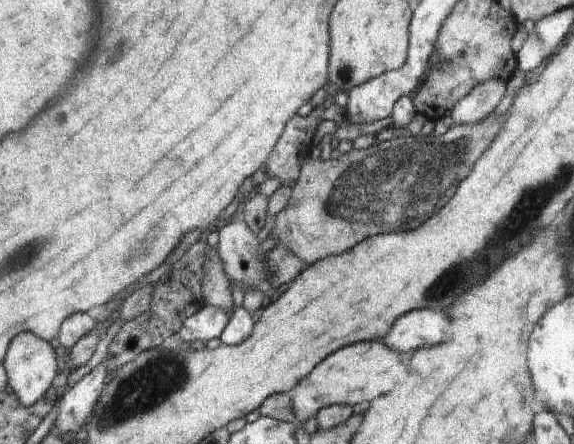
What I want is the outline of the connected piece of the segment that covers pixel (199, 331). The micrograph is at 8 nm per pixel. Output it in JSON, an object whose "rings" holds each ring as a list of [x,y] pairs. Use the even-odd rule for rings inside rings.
{"rings":[[[204,305],[200,311],[187,317],[180,328],[179,335],[182,341],[194,343],[198,339],[210,341],[220,337],[231,318],[231,311],[218,306]]]}

